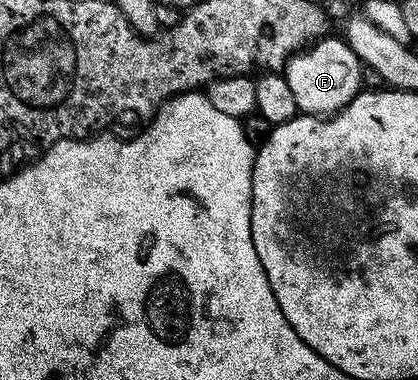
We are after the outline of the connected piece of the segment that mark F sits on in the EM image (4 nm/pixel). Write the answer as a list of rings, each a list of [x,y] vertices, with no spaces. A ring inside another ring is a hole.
[[[334,34],[296,52],[287,62],[285,77],[300,113],[330,117],[339,112],[364,87],[364,65],[343,38]]]

